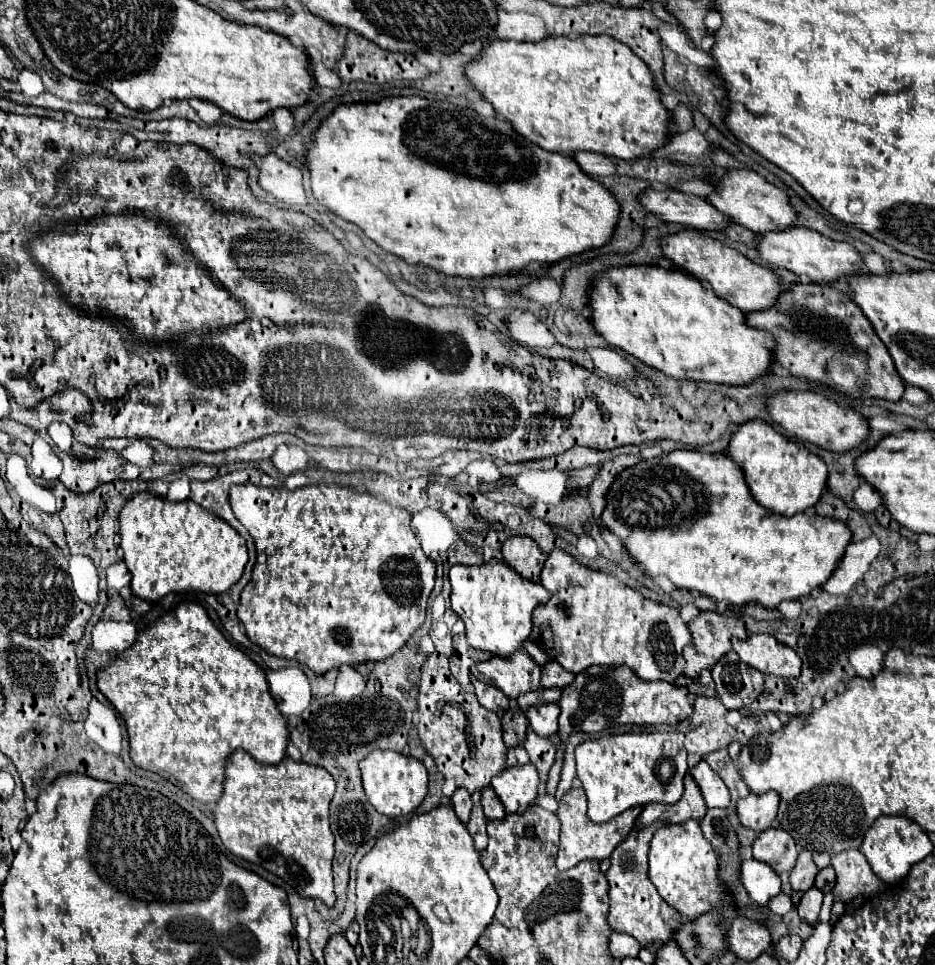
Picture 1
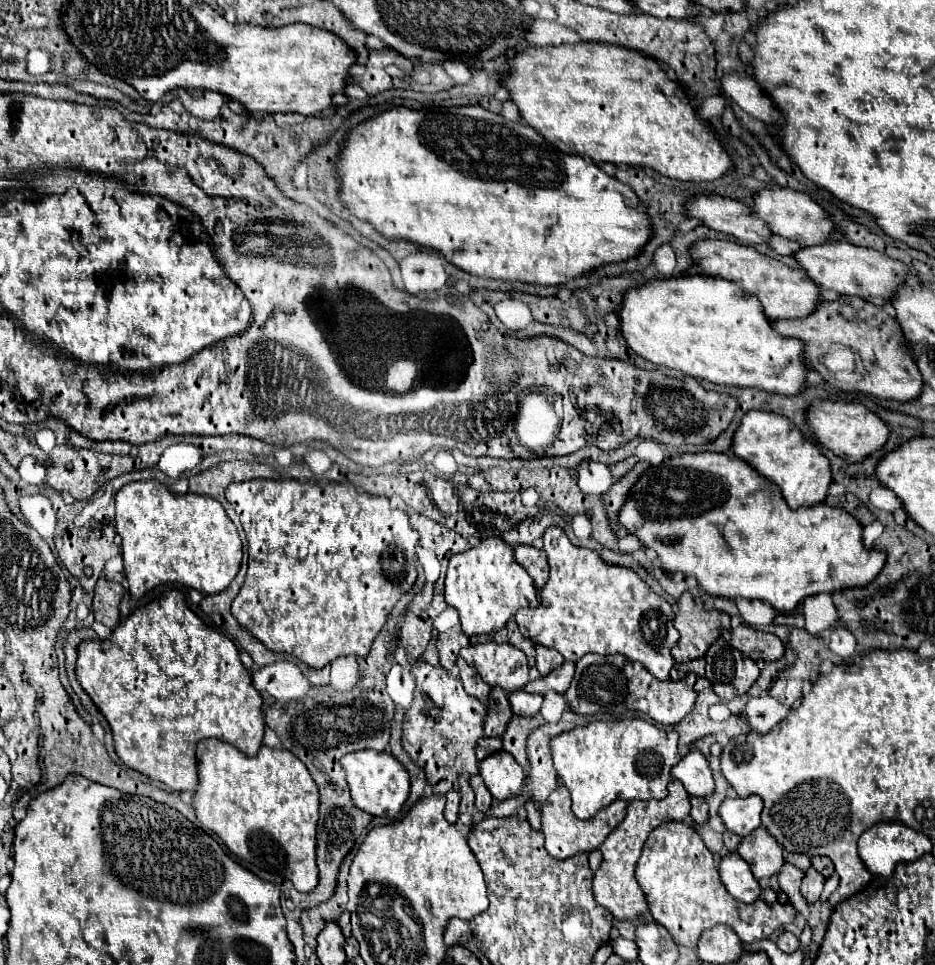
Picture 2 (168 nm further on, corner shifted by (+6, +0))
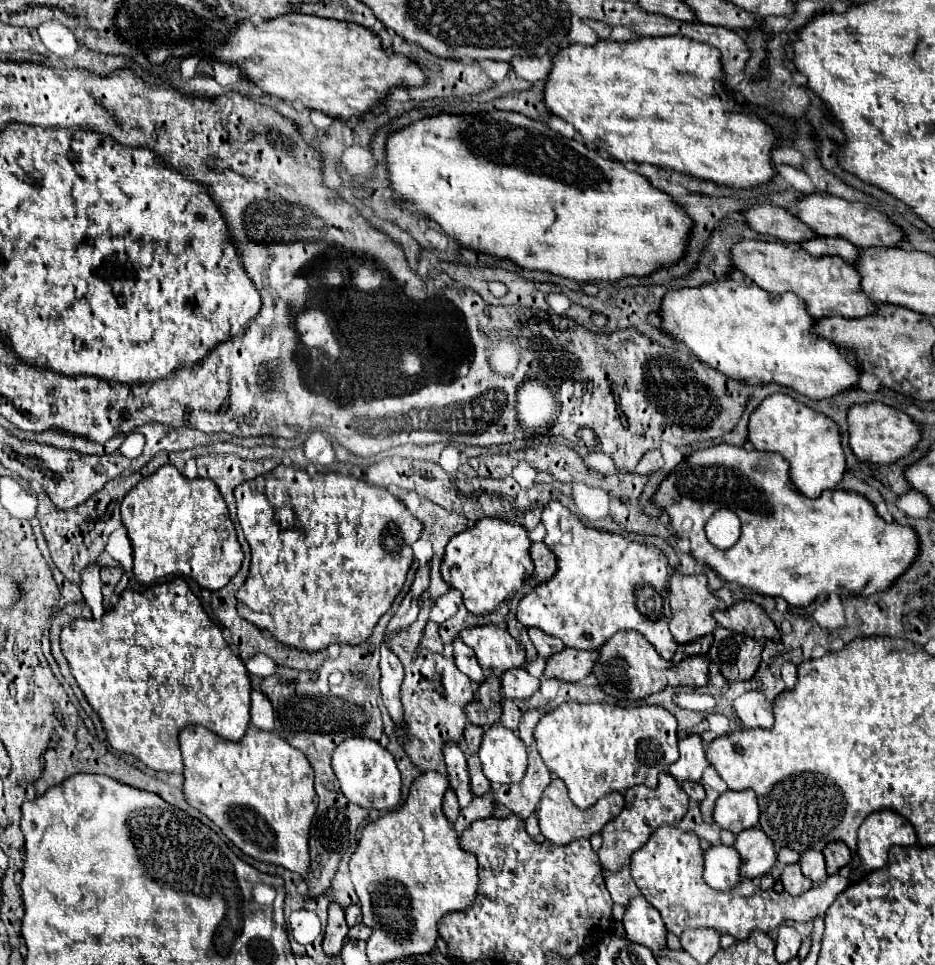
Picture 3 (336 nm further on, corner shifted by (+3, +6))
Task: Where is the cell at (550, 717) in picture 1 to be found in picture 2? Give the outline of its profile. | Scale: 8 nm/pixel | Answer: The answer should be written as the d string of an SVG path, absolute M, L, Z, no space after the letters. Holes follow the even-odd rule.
M519 690L509 696L509 702L511 702L513 714L517 714L521 718L533 718L533 714L539 714L539 710L541 710L543 696Z

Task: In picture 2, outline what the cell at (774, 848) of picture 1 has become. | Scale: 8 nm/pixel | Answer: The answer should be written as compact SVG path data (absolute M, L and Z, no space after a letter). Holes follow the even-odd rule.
M763 826L753 830L749 836L745 836L737 852L741 854L741 858L749 862L751 872L757 880L775 876L785 864L779 842Z

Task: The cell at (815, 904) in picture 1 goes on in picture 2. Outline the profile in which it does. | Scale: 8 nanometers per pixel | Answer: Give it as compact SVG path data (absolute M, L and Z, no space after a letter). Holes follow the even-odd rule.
M809 868L805 872L803 884L801 884L801 894L807 900L807 904L815 904L819 900L821 892L823 892L823 882L825 882L825 878L819 872L815 872L813 868Z

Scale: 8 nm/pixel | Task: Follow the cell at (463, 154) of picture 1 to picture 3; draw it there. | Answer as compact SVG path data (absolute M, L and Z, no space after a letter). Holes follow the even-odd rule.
M484 112L484 114L464 114L464 116L450 116L440 114L434 118L424 118L414 122L412 126L398 130L388 136L386 142L386 156L388 156L388 176L398 196L402 196L402 202L406 202L408 208L416 210L420 216L430 216L434 222L438 222L446 234L458 238L464 248L470 248L474 252L486 252L498 258L508 258L520 268L528 270L542 270L556 276L572 278L576 282L618 282L620 278L644 278L660 268L668 268L676 264L688 250L688 242L692 236L694 220L684 212L684 208L672 200L664 190L654 188L642 174L630 172L624 168L622 162L604 158L598 150L590 150L588 146L564 138L562 134L556 134L546 124L532 120L518 112Z

